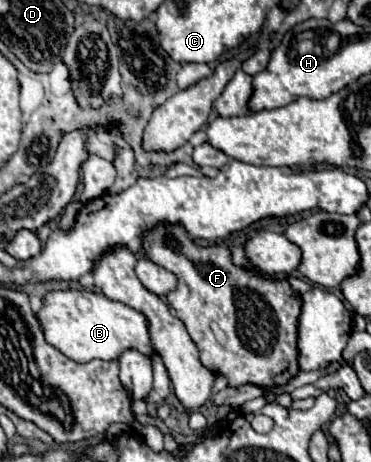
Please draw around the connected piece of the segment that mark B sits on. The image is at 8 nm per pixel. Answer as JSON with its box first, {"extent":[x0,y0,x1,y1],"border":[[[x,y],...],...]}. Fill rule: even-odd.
{"extent":[35,290,151,362],"border":[[[55,290],[47,292],[43,306],[35,312],[45,340],[61,354],[75,362],[89,362],[93,358],[117,360],[127,348],[137,348],[143,354],[151,354],[151,342],[147,332],[147,320],[141,312],[109,300],[101,292],[91,290]]]}

